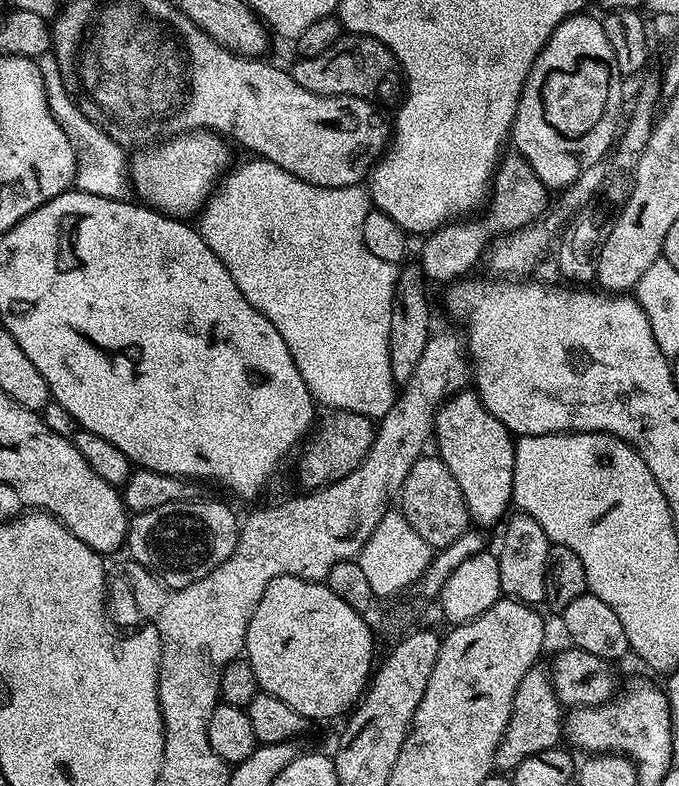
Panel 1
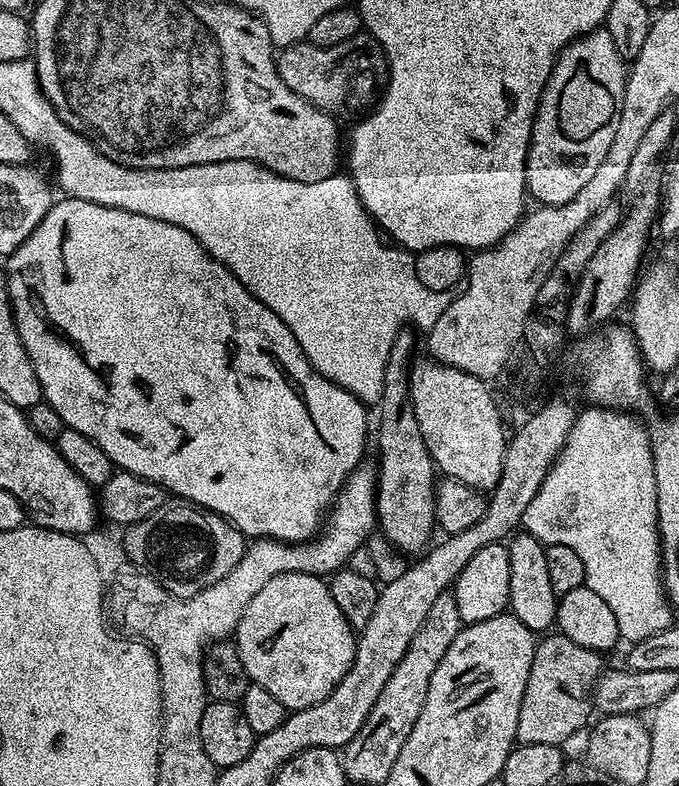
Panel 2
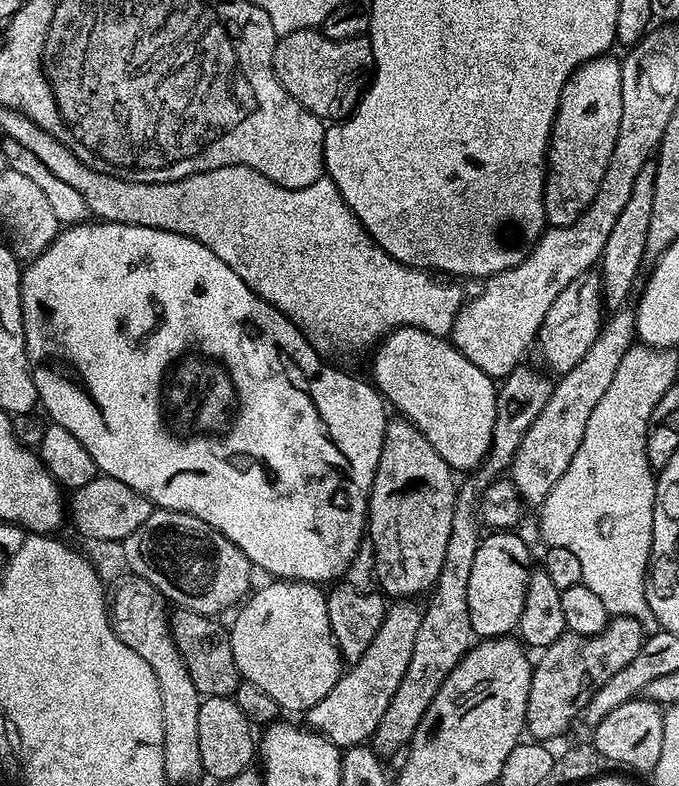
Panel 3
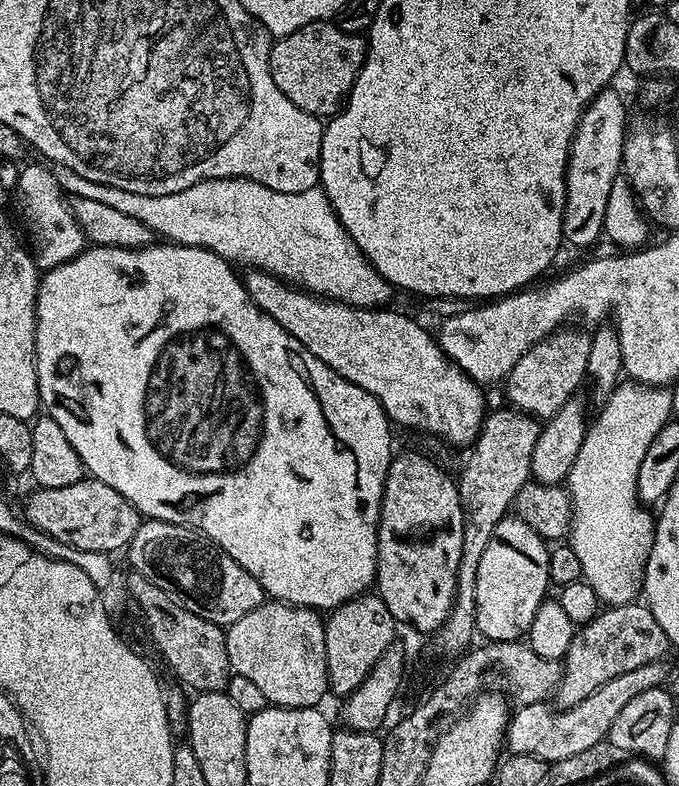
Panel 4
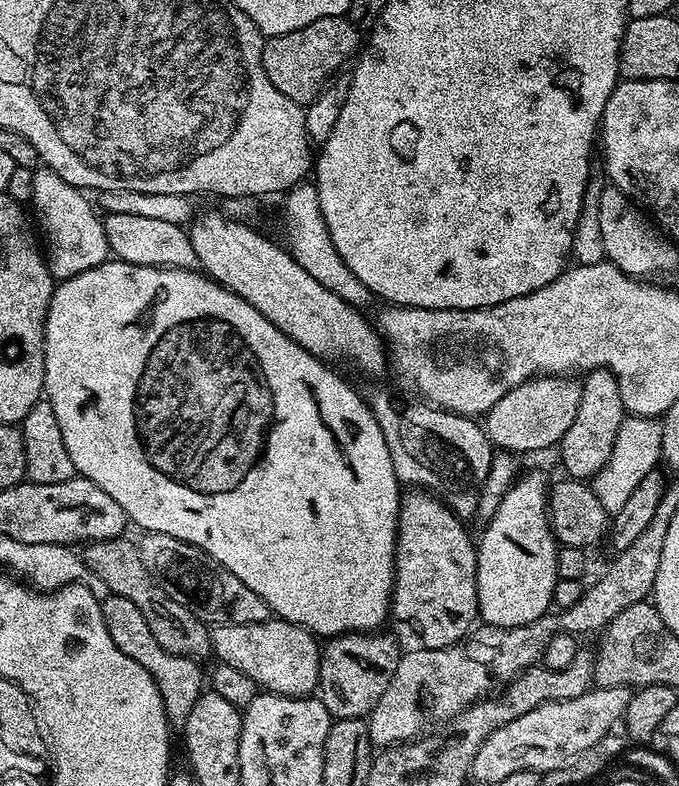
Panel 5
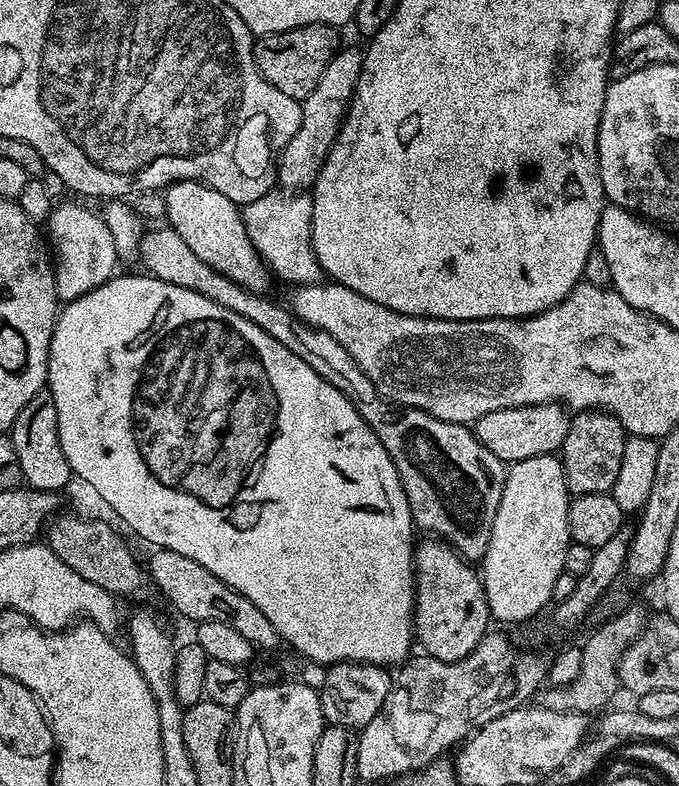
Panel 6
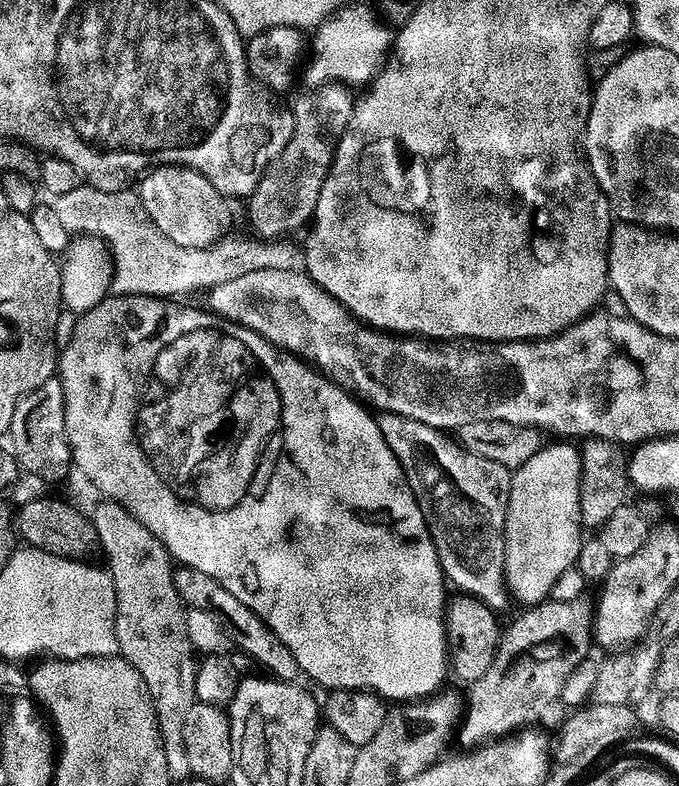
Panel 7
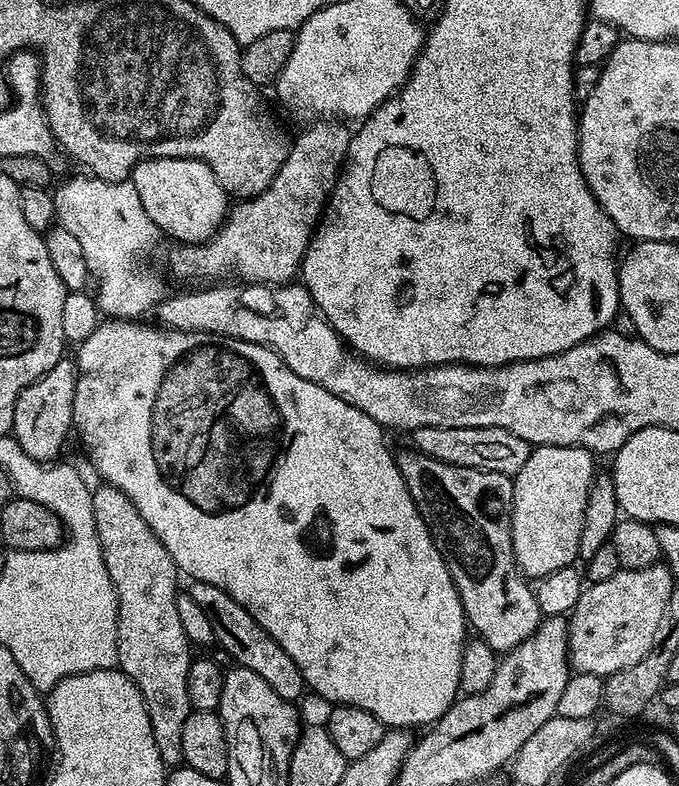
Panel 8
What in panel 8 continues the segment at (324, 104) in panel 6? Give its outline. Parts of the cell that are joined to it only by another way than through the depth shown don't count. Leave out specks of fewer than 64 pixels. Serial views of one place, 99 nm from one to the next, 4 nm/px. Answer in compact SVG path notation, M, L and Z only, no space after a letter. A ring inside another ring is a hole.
M317 118L307 125L308 129L297 140L291 141L286 158L278 170L278 174L270 182L266 190L259 196L241 199L231 205L224 217L220 229L203 244L181 244L168 252L168 268L177 272L184 280L192 280L201 276L204 282L220 282L223 276L232 275L244 282L254 284L287 284L297 279L304 263L304 252L308 241L327 204L336 178L342 171L342 165L348 158L348 147L352 141L352 132L347 123L336 118Z

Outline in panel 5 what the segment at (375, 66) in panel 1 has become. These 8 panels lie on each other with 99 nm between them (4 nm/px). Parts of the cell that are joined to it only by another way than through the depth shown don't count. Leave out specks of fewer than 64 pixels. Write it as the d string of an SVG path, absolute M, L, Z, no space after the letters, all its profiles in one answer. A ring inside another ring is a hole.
M347 15L318 18L318 22L302 26L302 30L267 37L262 46L262 70L266 70L266 78L270 78L270 82L274 82L274 86L286 94L286 98L295 104L307 106L332 83L339 73L336 71L357 55L361 44L361 33L348 21Z

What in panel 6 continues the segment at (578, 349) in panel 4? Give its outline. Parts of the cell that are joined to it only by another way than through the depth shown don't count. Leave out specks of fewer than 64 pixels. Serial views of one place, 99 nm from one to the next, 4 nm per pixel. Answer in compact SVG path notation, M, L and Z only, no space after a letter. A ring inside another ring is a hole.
M558 404L518 406L486 414L476 421L474 431L478 442L482 442L490 454L505 462L515 462L559 453L566 442L569 419L569 413Z

